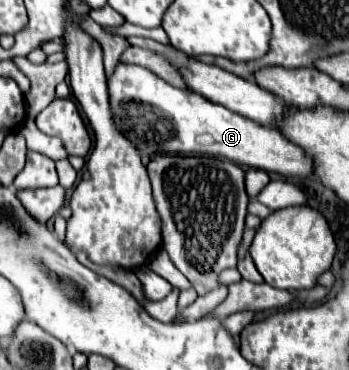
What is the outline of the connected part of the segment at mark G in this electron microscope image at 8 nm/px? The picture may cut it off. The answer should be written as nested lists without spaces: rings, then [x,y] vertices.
[[[116,64],[114,74],[108,76],[108,96],[110,110],[114,112],[114,126],[140,150],[140,154],[226,158],[238,166],[260,168],[284,176],[312,176],[310,158],[276,128],[266,128],[230,112],[188,88],[176,88],[138,64]]]

